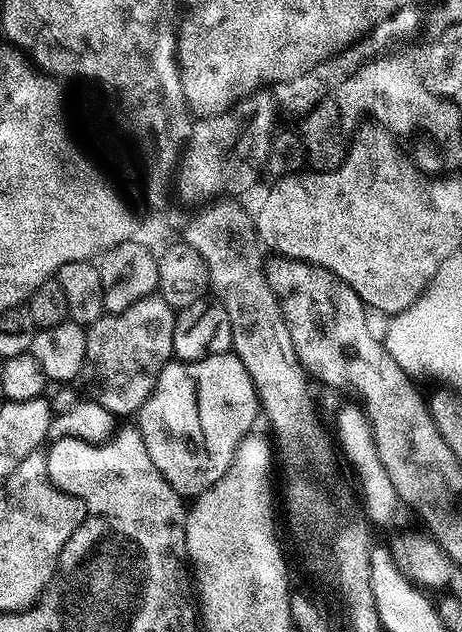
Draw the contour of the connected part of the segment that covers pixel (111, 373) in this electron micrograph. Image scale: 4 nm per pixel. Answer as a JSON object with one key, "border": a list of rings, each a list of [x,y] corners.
{"border":[[[154,293],[135,301],[123,313],[108,313],[88,324],[87,353],[80,378],[85,379],[88,398],[103,405],[114,417],[136,416],[155,389],[157,375],[174,358],[175,309]]]}

